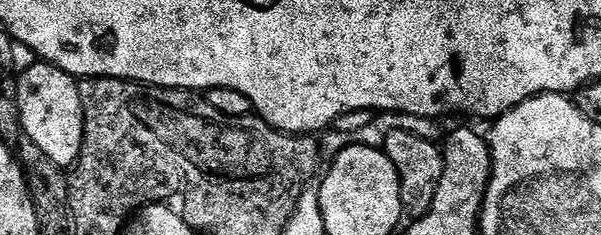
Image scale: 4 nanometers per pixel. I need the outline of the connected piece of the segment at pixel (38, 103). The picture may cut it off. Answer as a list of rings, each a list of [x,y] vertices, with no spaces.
[[[37,60],[18,77],[16,94],[20,104],[20,128],[50,160],[61,165],[61,170],[71,170],[80,157],[84,142],[84,112],[77,78],[71,77],[57,65]]]

